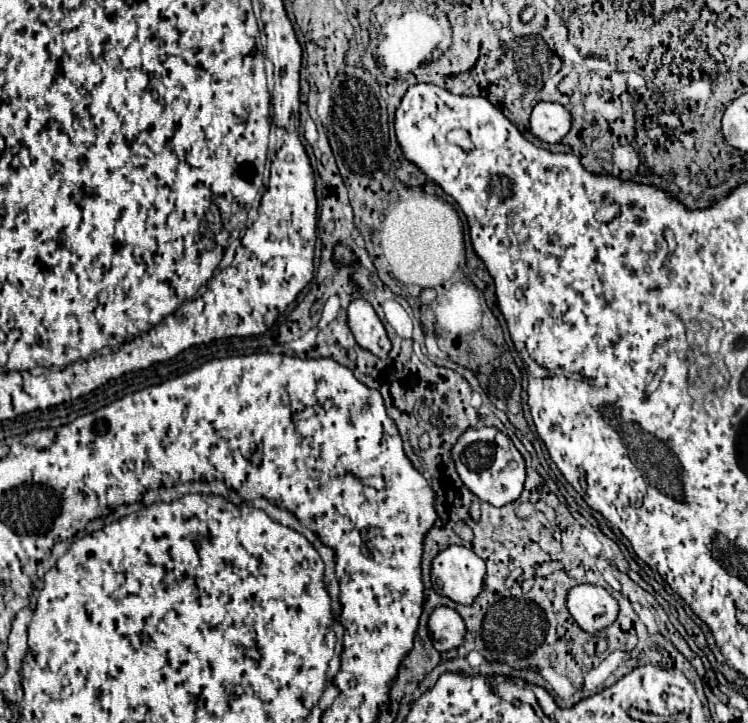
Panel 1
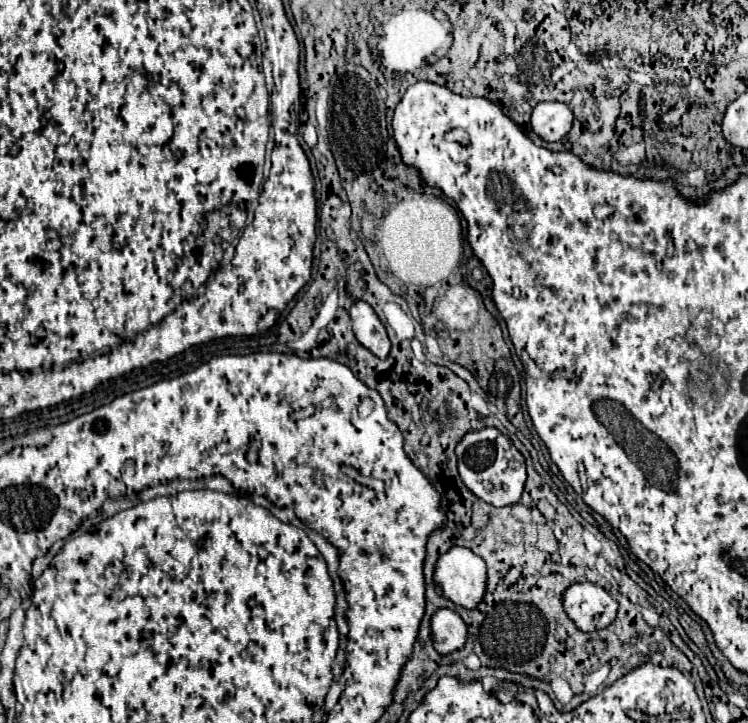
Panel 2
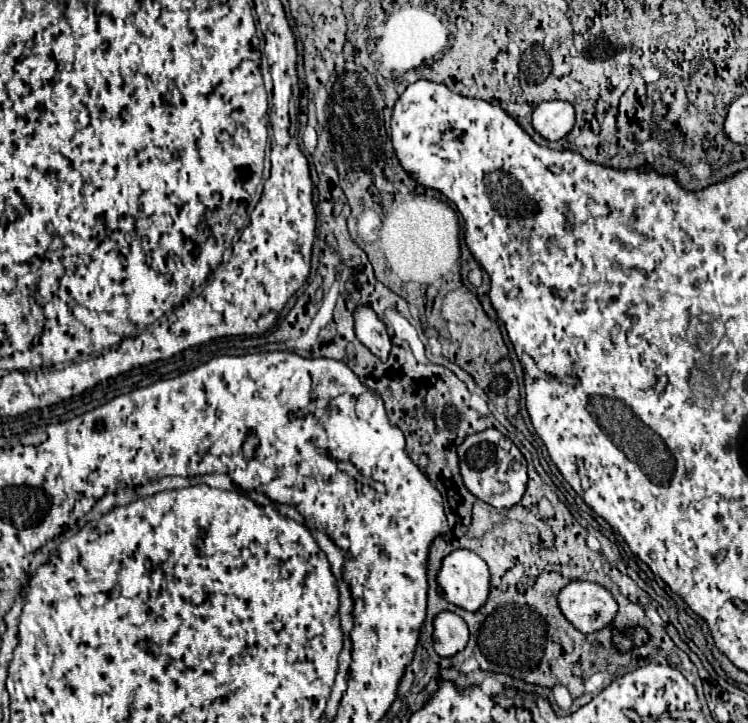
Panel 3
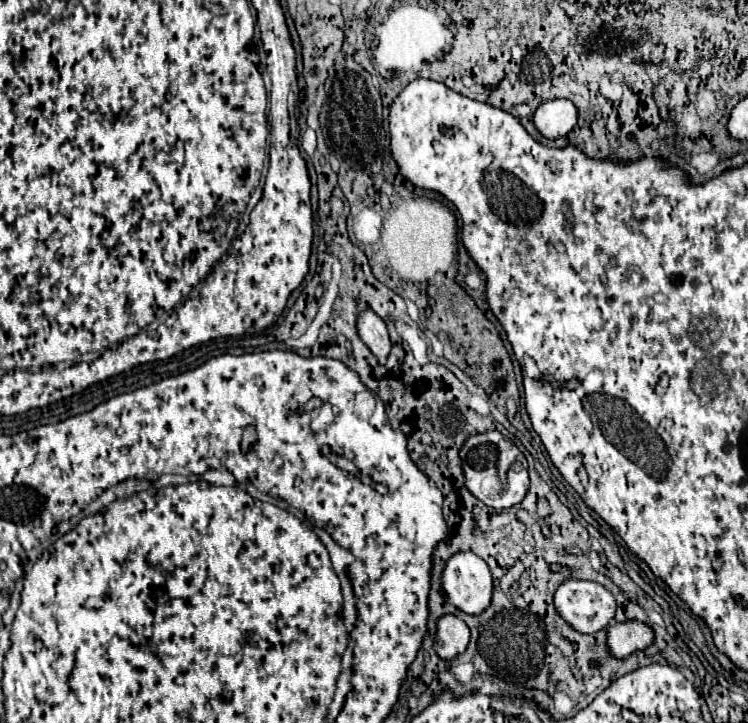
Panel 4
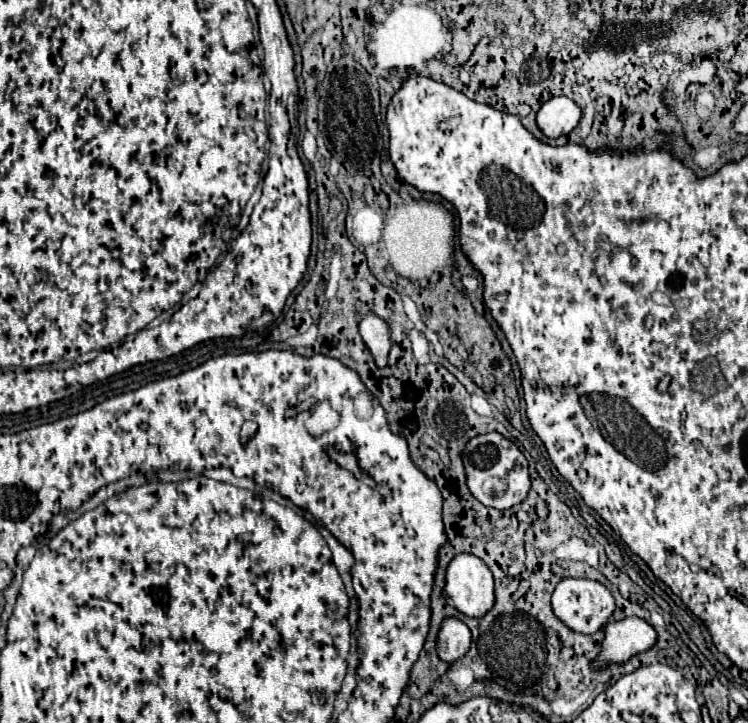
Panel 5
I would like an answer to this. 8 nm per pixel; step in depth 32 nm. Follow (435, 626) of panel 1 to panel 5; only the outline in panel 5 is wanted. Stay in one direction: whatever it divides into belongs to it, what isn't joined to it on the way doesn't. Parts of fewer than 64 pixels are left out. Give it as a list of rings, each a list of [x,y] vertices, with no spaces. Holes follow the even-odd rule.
[[[448,618],[444,620],[440,634],[438,634],[438,656],[442,662],[456,662],[458,658],[462,658],[472,644],[472,634],[468,630],[468,626],[456,618]]]

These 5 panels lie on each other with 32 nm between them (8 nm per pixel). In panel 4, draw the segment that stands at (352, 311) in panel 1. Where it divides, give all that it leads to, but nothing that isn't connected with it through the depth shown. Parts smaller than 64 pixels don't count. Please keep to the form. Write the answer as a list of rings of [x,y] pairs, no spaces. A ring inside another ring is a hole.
[[[364,312],[358,318],[358,334],[360,334],[362,342],[372,350],[372,354],[378,358],[378,362],[386,364],[386,358],[388,358],[388,352],[392,346],[386,322],[380,316],[376,316],[374,312]]]

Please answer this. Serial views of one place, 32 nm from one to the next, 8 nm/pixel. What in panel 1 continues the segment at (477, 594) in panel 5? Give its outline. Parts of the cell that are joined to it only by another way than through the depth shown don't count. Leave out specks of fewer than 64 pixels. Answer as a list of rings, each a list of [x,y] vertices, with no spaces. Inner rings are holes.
[[[448,546],[432,562],[432,584],[438,584],[442,596],[450,598],[456,604],[464,604],[464,606],[474,604],[474,600],[480,596],[484,588],[484,576],[486,576],[484,560],[464,546]]]

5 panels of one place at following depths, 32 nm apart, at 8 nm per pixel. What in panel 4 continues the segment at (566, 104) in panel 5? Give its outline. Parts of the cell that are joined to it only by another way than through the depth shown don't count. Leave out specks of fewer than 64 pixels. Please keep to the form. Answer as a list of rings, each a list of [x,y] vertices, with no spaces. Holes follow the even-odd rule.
[[[556,98],[548,100],[538,106],[534,114],[534,124],[542,132],[542,136],[556,140],[560,136],[566,136],[578,122],[578,108],[566,100]]]

